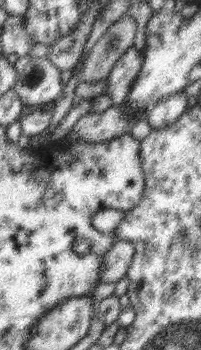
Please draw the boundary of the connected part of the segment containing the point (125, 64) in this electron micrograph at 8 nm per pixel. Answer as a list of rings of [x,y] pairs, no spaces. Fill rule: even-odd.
[[[134,46],[116,62],[107,76],[108,84],[105,90],[105,94],[112,99],[114,105],[124,104],[142,64],[143,58]]]

